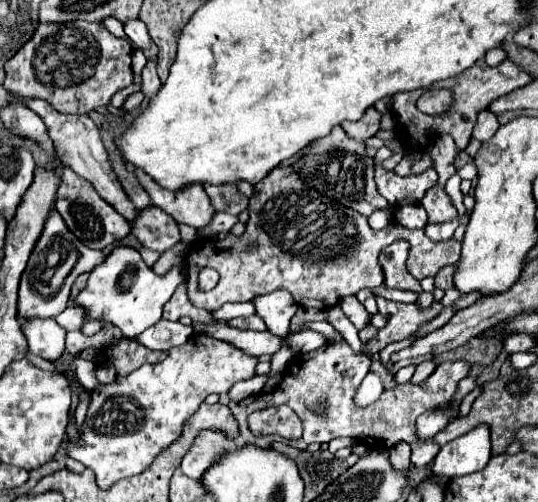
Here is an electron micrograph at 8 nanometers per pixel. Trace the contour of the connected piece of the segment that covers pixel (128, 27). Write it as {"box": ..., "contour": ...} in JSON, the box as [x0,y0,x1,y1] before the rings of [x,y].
{"box":[124,19,150,51],"contour":[[[128,19],[128,21],[124,21],[124,31],[126,31],[126,35],[128,35],[142,51],[150,47],[148,29],[146,29],[146,25],[144,25],[140,19]]]}

